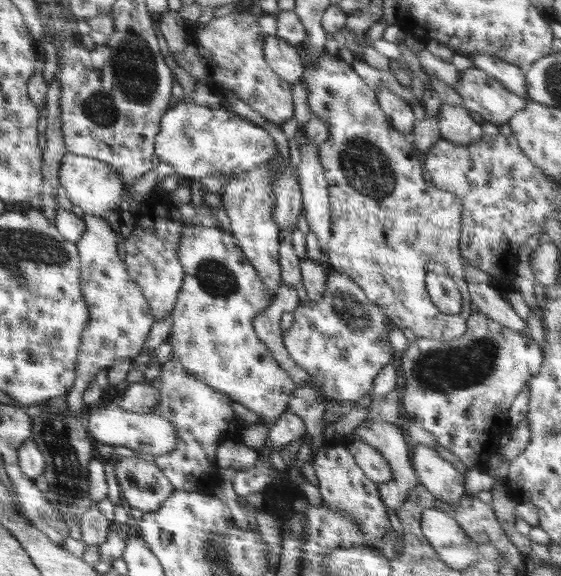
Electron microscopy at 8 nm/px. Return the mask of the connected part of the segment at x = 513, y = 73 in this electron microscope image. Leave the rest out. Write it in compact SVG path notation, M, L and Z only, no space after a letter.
M474 53L474 55L470 55L469 59L477 69L494 77L505 89L512 91L512 94L522 96L526 100L529 99L528 93L526 93L525 71L520 67L510 65L488 53Z

